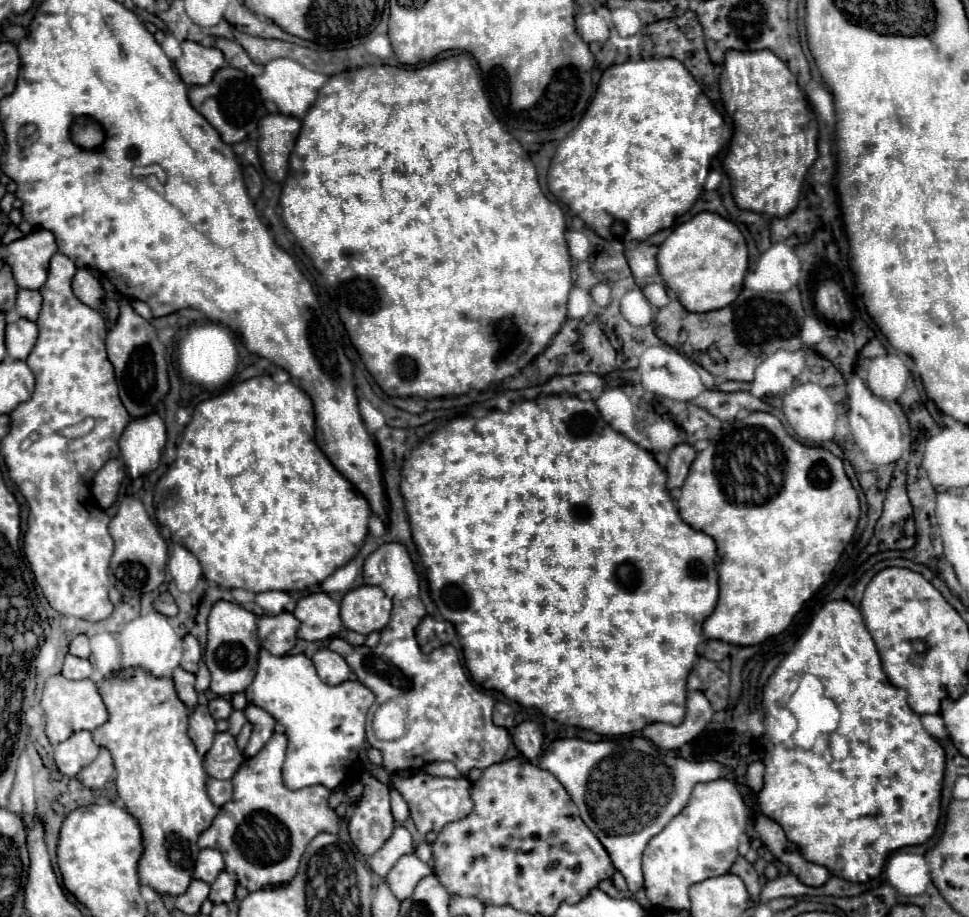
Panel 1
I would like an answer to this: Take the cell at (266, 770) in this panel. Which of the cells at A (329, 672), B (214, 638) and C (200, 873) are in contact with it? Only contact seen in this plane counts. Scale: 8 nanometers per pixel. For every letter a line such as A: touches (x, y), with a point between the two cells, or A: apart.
A: apart
B: apart
C: touches (219, 852)

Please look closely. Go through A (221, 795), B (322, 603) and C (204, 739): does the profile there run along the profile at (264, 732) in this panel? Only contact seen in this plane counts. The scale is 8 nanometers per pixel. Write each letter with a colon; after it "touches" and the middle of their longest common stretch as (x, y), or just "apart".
A: apart
B: apart
C: apart

